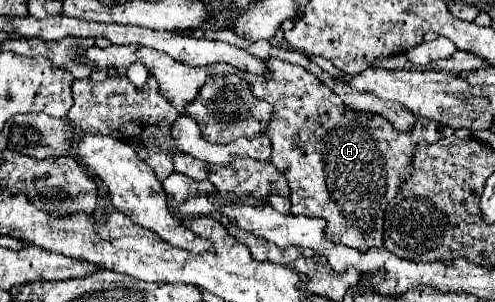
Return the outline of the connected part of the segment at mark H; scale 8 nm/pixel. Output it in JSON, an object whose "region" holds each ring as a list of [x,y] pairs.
{"region":[[[269,59],[266,61],[268,75],[256,74],[232,69],[232,75],[247,81],[250,91],[254,93],[254,101],[266,101],[274,107],[272,117],[266,125],[266,135],[272,143],[272,165],[288,179],[290,185],[290,201],[292,215],[310,215],[322,217],[326,221],[324,235],[328,241],[354,247],[354,249],[372,249],[382,245],[382,225],[384,225],[384,209],[400,191],[400,185],[412,175],[412,157],[420,143],[432,145],[446,137],[446,127],[438,121],[416,115],[414,127],[410,131],[398,131],[386,117],[378,113],[354,111],[348,109],[342,99],[322,85],[312,73],[302,67],[296,67],[286,61]]]}

